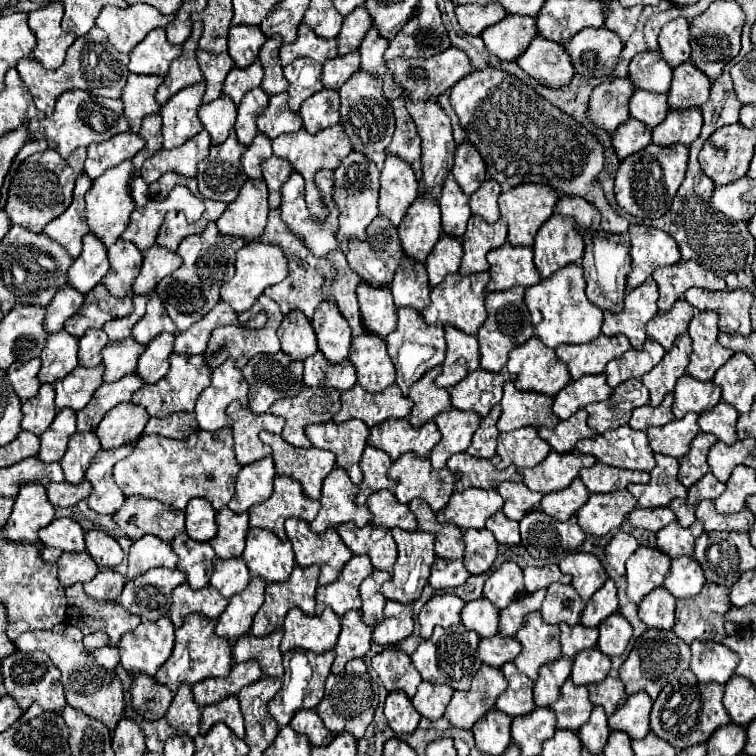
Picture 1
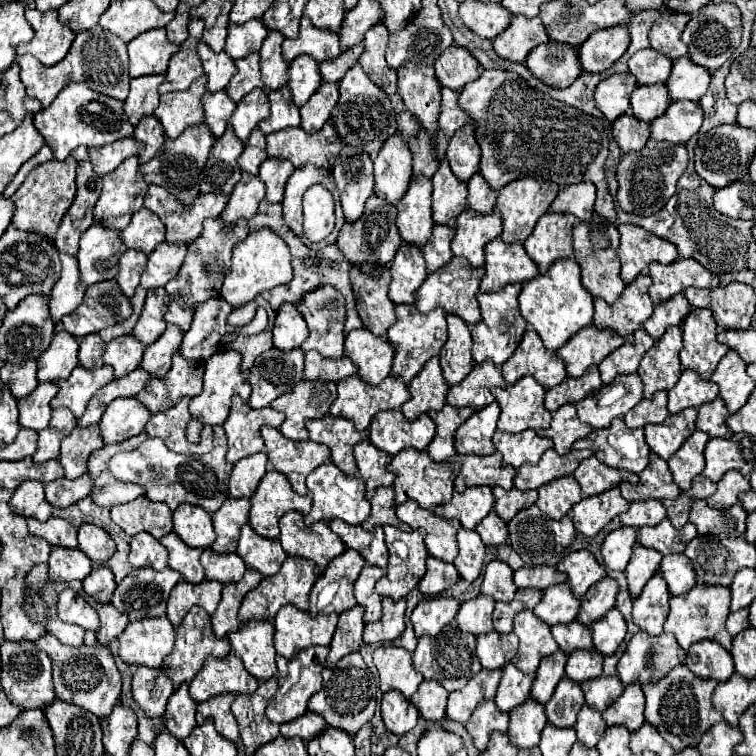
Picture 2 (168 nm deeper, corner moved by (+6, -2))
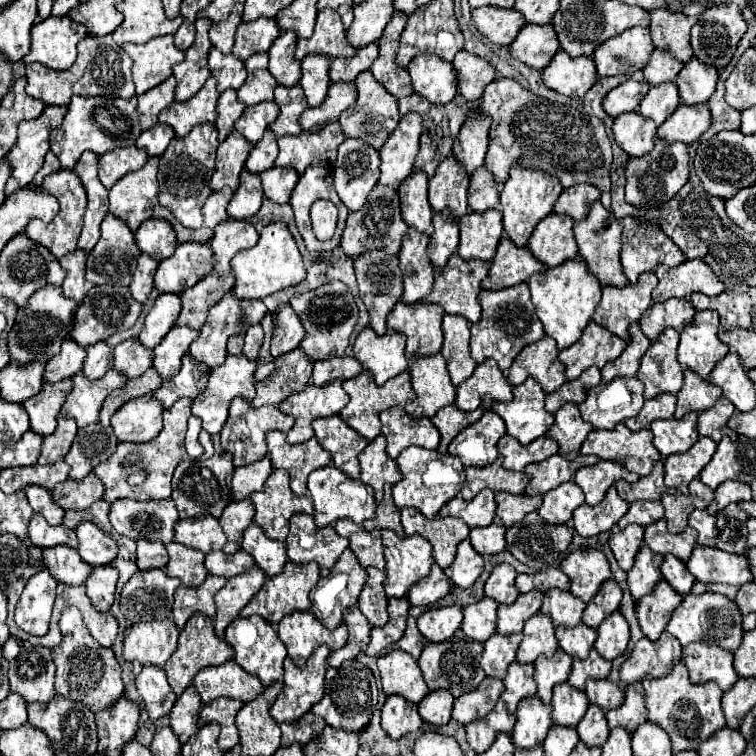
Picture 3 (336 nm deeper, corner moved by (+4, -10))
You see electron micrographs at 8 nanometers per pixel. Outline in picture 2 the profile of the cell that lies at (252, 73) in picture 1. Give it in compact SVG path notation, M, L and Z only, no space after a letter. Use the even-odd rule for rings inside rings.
M254 52L254 54L248 54L246 58L240 58L234 62L238 72L236 72L236 76L232 76L230 84L224 88L228 98L232 98L232 102L240 102L254 88L264 88L262 80L260 80L258 60L260 60L260 56Z

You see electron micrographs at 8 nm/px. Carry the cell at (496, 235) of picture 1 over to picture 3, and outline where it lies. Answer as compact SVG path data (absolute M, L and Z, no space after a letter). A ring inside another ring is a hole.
M486 210L482 214L468 212L460 218L458 254L462 258L478 258L490 262L502 236L504 226L498 210Z

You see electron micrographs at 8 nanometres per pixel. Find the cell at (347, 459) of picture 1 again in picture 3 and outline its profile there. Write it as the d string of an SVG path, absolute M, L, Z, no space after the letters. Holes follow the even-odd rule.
M338 414L314 420L312 428L322 448L330 450L334 466L350 478L360 478L358 454L368 442L356 430L352 430Z

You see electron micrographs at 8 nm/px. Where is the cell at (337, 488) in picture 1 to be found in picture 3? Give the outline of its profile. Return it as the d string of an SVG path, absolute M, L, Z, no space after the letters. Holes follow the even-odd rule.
M332 464L318 468L308 476L308 490L310 490L312 502L314 502L314 520L316 520L318 528L332 526L340 518L350 518L356 524L362 524L364 520L376 516L376 500L372 496L370 486L362 484L360 480L348 478L344 472L340 472Z

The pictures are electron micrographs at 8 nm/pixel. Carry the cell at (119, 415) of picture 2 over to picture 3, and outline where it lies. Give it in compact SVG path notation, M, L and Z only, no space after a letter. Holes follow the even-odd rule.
M152 396L130 400L112 416L114 434L120 442L148 442L162 430L162 410Z

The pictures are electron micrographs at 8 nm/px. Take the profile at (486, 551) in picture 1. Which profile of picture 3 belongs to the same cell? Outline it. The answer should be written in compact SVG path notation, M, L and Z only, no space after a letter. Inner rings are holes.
M468 540L458 544L458 552L454 562L444 570L446 578L458 586L458 588L468 588L474 584L474 580L482 574L484 560L478 556L476 550L472 550L472 544Z

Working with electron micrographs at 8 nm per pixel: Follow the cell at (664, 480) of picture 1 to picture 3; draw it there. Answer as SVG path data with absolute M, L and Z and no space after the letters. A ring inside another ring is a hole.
M656 462L654 470L648 476L642 476L634 484L628 484L626 480L618 480L616 482L616 490L626 502L660 500L660 496L666 492L666 486L664 486L664 464Z

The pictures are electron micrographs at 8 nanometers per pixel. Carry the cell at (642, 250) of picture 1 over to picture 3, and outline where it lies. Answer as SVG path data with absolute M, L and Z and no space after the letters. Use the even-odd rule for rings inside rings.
M624 216L622 226L624 226L624 232L622 232L622 266L624 266L624 274L626 274L628 282L634 284L642 272L656 270L658 264L674 268L686 260L682 250L678 250L678 246L666 234L662 234L662 228L658 224L644 220L644 218Z

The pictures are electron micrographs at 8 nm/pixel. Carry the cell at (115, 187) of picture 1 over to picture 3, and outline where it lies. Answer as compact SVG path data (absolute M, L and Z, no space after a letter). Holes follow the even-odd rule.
M148 158L142 170L126 174L110 190L110 212L122 218L134 232L152 216L158 204L158 158Z

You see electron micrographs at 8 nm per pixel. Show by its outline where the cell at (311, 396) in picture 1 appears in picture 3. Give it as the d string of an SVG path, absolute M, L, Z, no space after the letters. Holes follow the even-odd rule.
M342 380L328 382L326 386L308 384L302 392L290 394L282 404L282 412L296 418L292 430L288 432L290 444L306 442L314 436L312 420L338 414L348 402L348 394L342 390Z

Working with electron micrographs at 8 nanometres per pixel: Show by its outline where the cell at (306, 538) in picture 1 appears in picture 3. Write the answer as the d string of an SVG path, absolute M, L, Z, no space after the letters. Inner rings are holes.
M294 514L290 518L290 534L286 538L286 554L290 562L304 564L316 562L320 566L320 576L328 576L330 568L336 564L340 554L348 548L348 540L338 536L330 536L332 526L316 528L314 518L308 514Z

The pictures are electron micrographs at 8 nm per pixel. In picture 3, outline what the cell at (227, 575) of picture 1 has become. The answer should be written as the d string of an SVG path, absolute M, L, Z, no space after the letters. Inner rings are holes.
M216 550L216 552L206 554L204 564L206 564L210 574L232 578L232 576L246 572L254 564L254 558L250 558L250 554L246 554L244 550L238 550L234 554L224 554L222 550L220 552Z

